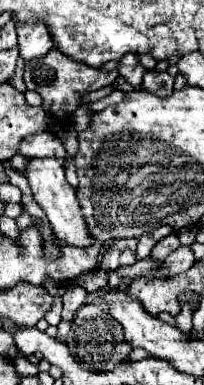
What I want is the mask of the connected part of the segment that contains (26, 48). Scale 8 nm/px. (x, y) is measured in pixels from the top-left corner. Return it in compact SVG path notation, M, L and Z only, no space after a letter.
M19 22L17 36L19 36L19 54L25 62L41 58L55 46L49 36L49 30L41 22L27 22L27 24Z

